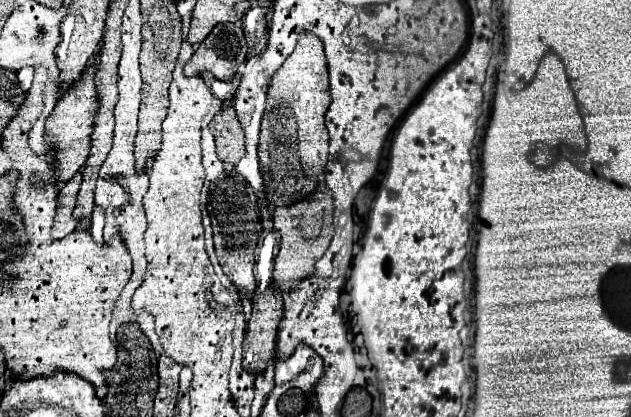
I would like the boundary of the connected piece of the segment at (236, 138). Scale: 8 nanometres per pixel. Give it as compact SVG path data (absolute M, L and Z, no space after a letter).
M232 106L222 108L210 122L210 128L218 128L216 132L216 152L222 162L238 164L238 160L244 156L244 130L236 118L236 112Z

